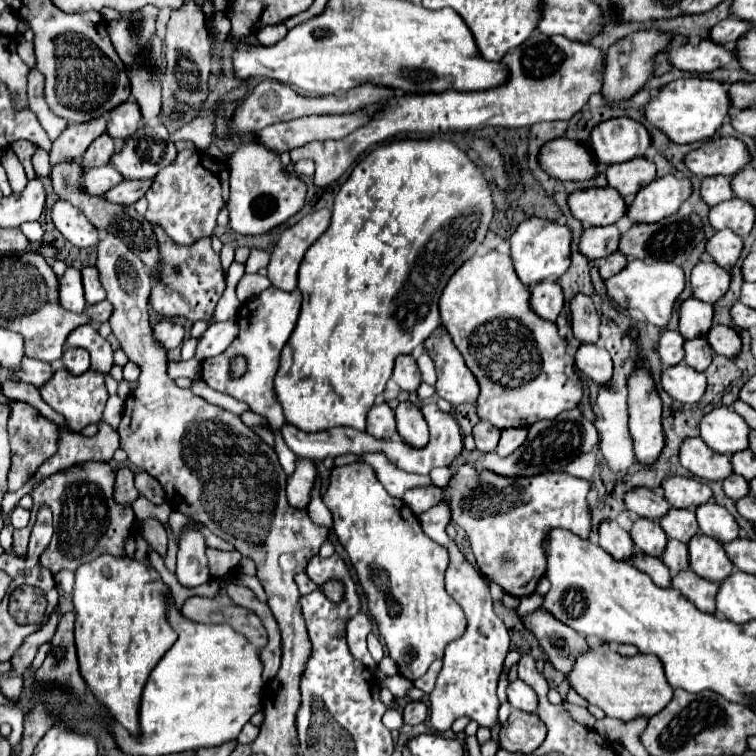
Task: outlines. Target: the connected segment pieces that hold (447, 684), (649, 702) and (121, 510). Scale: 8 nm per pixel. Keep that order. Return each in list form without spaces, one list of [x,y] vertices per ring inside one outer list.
[[[447,499],[439,501],[435,507],[431,507],[429,511],[419,515],[425,535],[449,551],[449,567],[445,571],[445,589],[459,603],[459,607],[463,609],[465,619],[467,619],[465,633],[459,639],[453,639],[445,647],[443,669],[437,675],[435,689],[429,695],[429,701],[431,701],[429,721],[433,723],[433,727],[439,733],[449,730],[453,721],[459,717],[469,717],[480,726],[489,729],[495,725],[499,711],[497,679],[501,675],[503,659],[509,651],[509,631],[507,631],[505,623],[493,611],[489,581],[483,579],[479,575],[479,571],[465,561],[465,557],[461,555],[455,541],[449,539],[449,535],[445,533],[445,527],[451,521],[449,515],[451,515],[451,511],[449,511]]]
[[[607,645],[589,649],[585,655],[581,655],[569,673],[569,683],[589,703],[601,707],[607,717],[619,719],[623,723],[635,717],[649,719],[657,715],[673,697],[673,689],[669,687],[661,661],[655,655],[637,653],[635,657],[621,657]]]
[[[91,461],[55,473],[33,489],[33,503],[51,507],[53,521],[57,523],[51,545],[41,555],[41,563],[51,573],[59,573],[63,569],[75,571],[79,565],[89,563],[103,553],[125,557],[125,541],[135,533],[135,513],[131,507],[115,503],[113,481],[115,471],[109,463]]]

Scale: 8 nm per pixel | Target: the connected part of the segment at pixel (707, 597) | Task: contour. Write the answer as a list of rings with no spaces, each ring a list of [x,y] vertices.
[[[681,571],[673,577],[673,583],[671,583],[677,591],[681,591],[699,611],[705,611],[705,613],[715,613],[717,607],[715,607],[715,595],[719,591],[719,585],[717,583],[711,583],[703,577],[699,577],[695,571]]]

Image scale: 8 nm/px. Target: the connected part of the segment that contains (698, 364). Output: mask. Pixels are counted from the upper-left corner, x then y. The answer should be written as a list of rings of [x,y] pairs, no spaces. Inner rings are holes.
[[[695,337],[685,343],[685,363],[697,371],[705,371],[711,365],[713,349],[705,337]]]

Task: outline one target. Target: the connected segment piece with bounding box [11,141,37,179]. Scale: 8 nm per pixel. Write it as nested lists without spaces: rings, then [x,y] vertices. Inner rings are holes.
[[[15,141],[13,145],[11,145],[11,149],[17,153],[17,157],[19,157],[19,161],[23,163],[23,167],[25,167],[25,173],[27,173],[27,177],[29,179],[33,179],[35,177],[35,171],[33,171],[33,165],[31,165],[31,157],[33,157],[33,153],[35,153],[35,145],[33,143],[25,143],[25,141]]]

